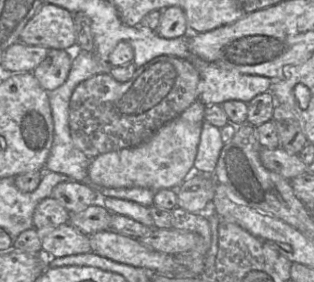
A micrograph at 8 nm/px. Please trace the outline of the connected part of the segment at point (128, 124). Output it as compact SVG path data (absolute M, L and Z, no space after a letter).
M167 55L137 68L133 77L124 83L116 81L109 73L95 75L77 85L71 96L69 125L72 141L90 159L136 147L200 98L200 81L200 74L191 62Z

